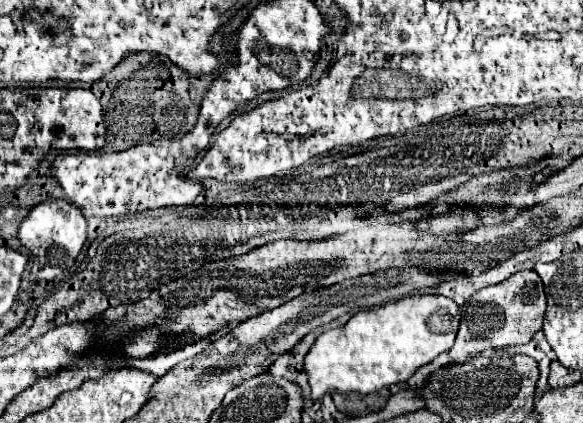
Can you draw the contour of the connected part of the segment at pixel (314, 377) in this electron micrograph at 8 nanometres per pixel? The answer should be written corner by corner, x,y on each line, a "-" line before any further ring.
440,294
404,296
398,302
388,302
370,310
356,312
344,326
328,330
316,338
308,354
304,356
304,372
308,374
310,398
316,402
328,392
358,392
376,394
378,390
396,382
408,382
408,378
442,352
448,352
454,344
460,324
460,310
454,300

